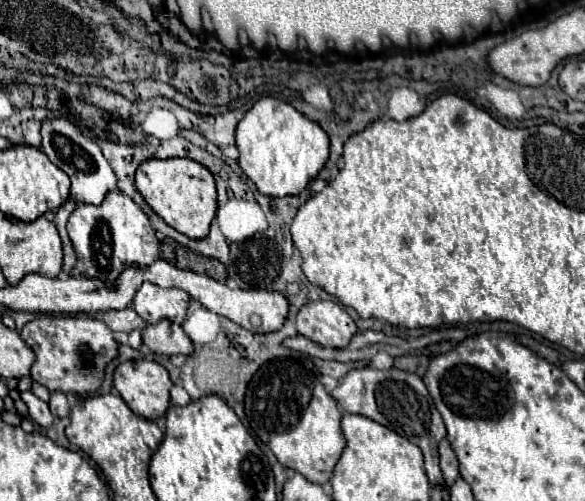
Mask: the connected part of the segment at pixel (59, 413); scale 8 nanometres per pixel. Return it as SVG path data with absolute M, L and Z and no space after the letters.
M53 392L51 400L49 400L49 406L51 406L51 412L57 418L67 418L69 416L69 402L67 402L63 392Z

